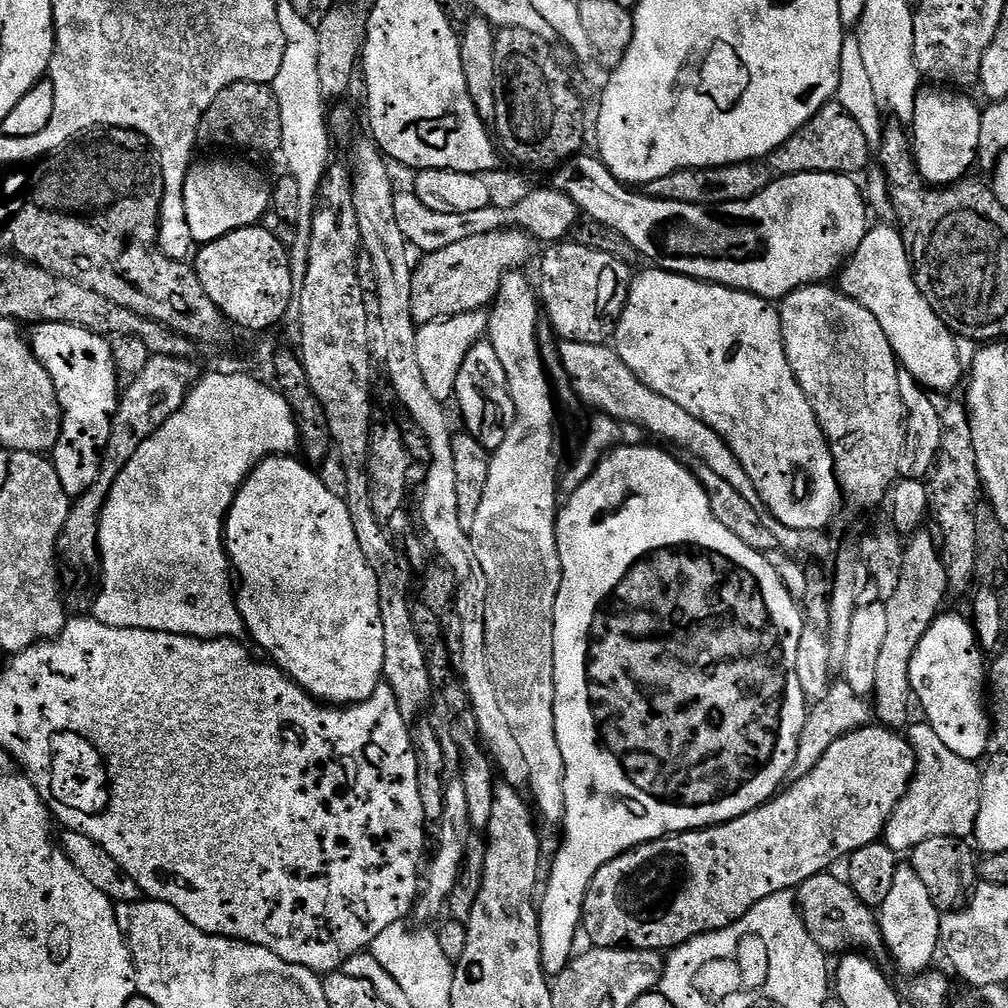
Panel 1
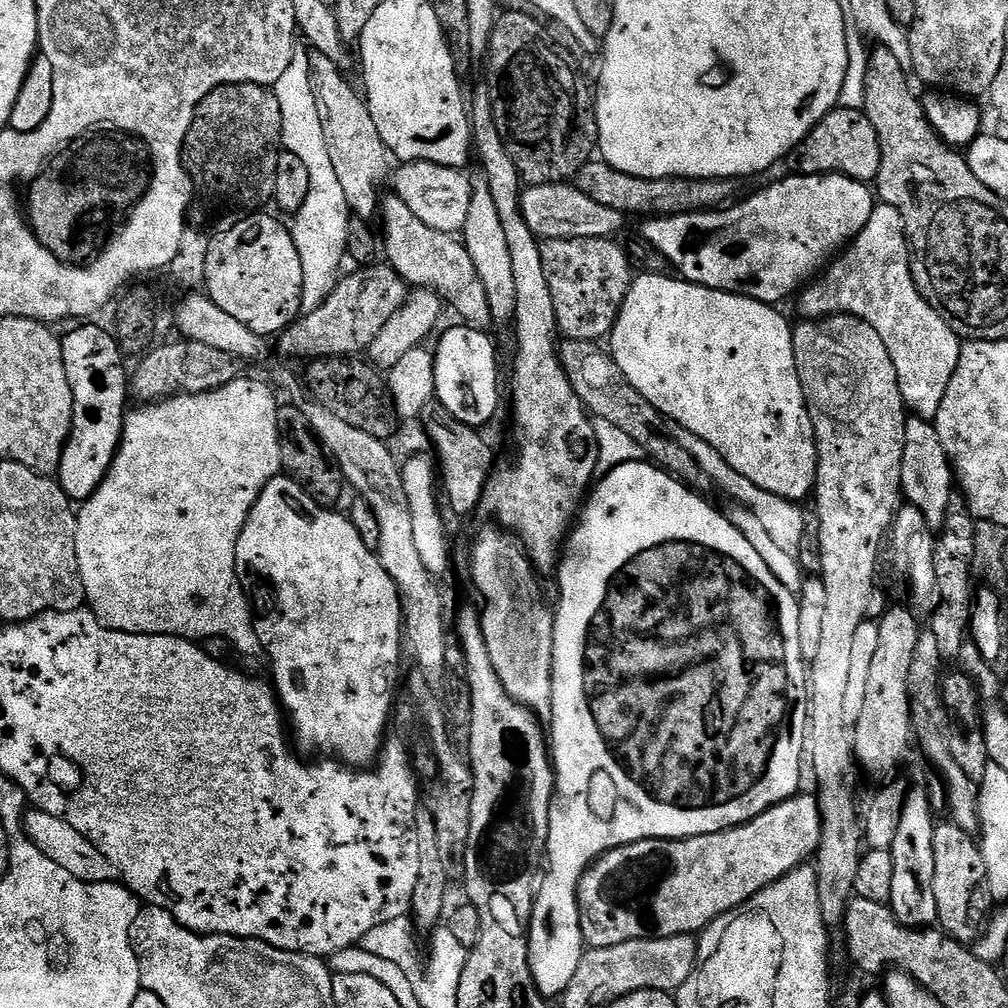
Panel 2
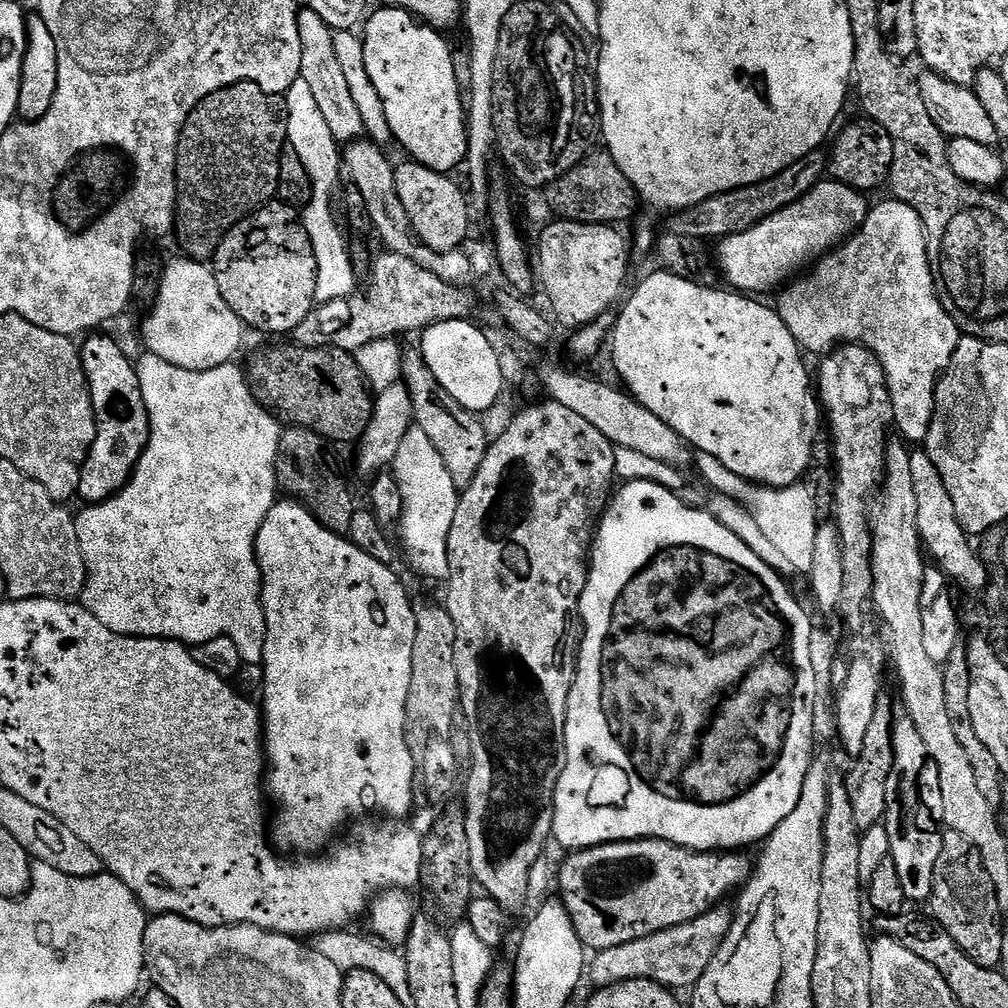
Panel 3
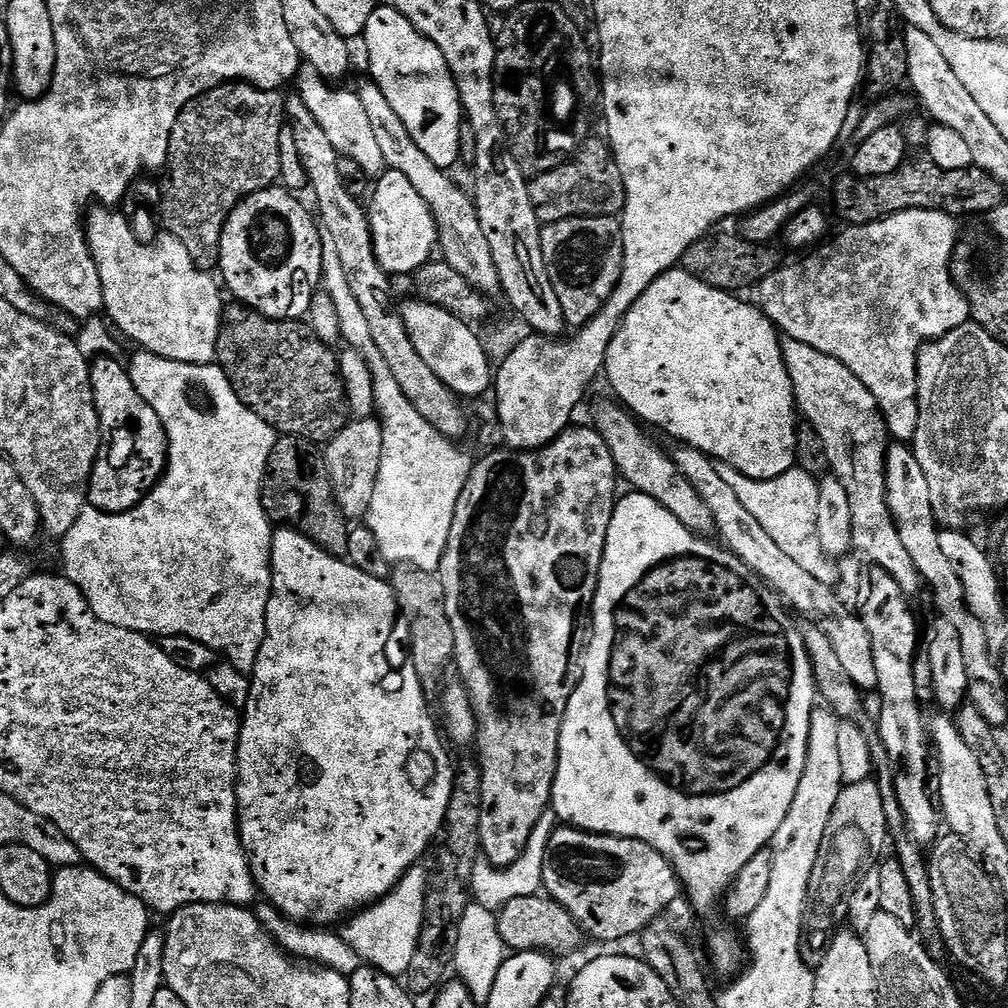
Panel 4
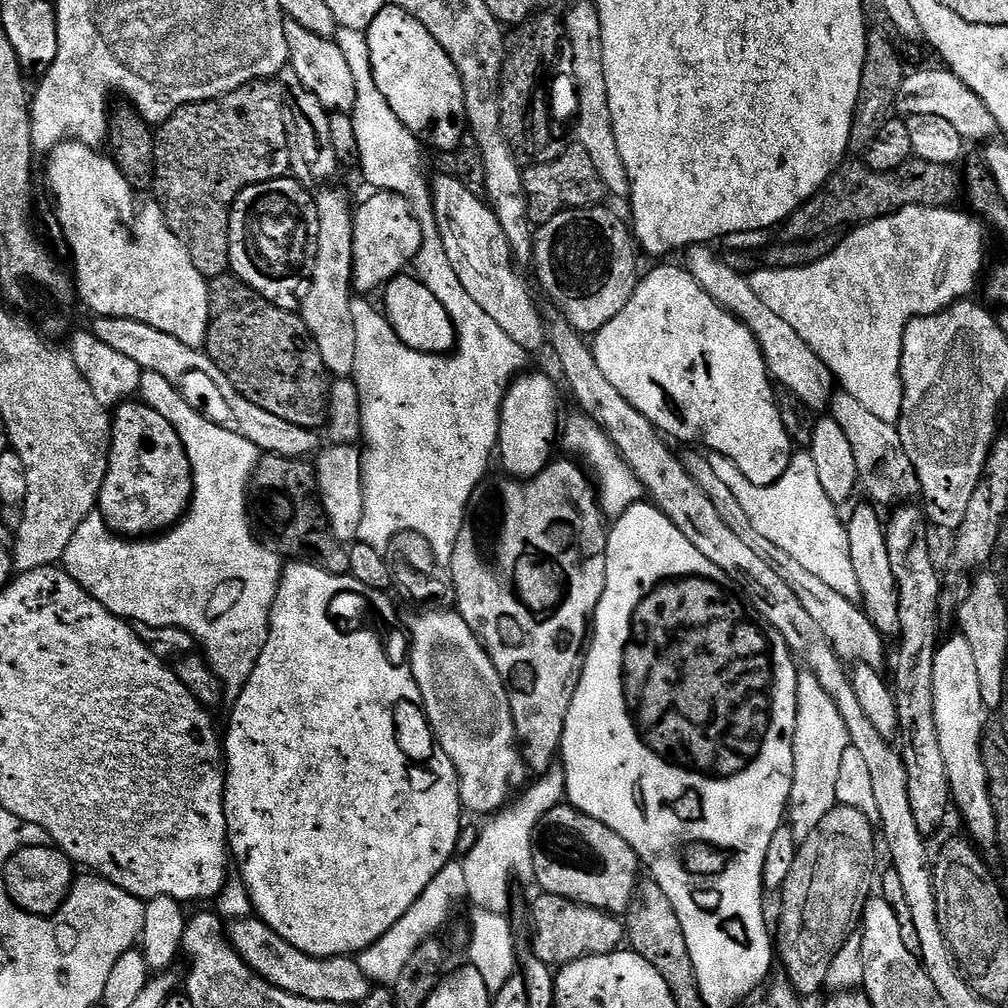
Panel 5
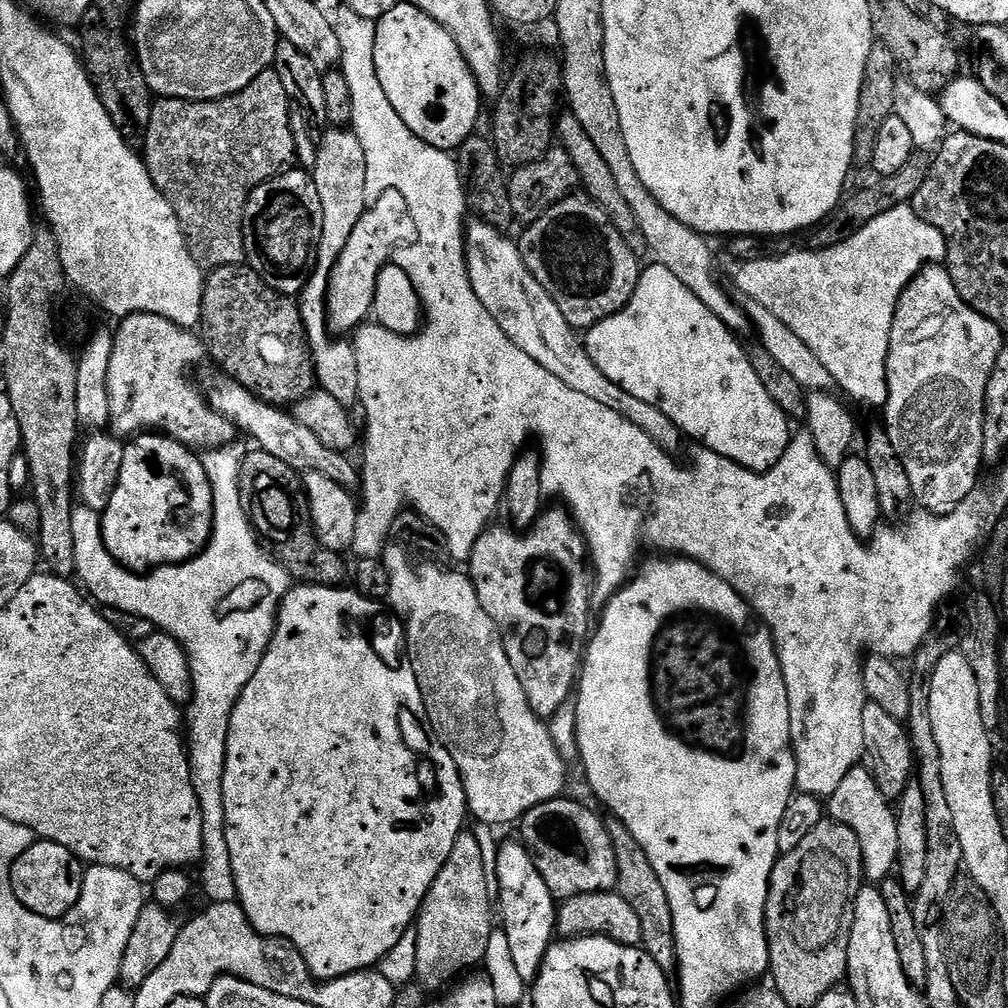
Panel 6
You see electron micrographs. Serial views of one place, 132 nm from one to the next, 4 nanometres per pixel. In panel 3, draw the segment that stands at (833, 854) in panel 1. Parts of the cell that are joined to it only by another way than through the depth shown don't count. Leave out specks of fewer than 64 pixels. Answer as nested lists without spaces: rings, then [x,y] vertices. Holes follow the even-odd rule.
[[[622,840],[615,844],[599,844],[597,848],[573,851],[558,868],[559,899],[574,922],[574,930],[585,949],[593,953],[610,950],[610,946],[626,946],[638,938],[658,934],[667,928],[682,926],[709,908],[717,907],[723,896],[743,889],[753,874],[754,864],[740,850],[726,852],[694,852],[680,848],[668,840]]]

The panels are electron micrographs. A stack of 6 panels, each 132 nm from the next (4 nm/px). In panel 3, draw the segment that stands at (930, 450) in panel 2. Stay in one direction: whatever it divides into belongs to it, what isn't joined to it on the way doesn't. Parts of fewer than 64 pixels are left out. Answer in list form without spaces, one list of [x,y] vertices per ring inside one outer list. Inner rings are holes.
[[[927,451],[912,452],[910,458],[910,475],[914,481],[914,495],[918,501],[918,530],[920,531],[921,545],[927,555],[933,556],[935,567],[939,568],[949,581],[961,584],[964,588],[983,590],[988,587],[988,567],[979,558],[977,549],[967,532],[956,521],[954,501],[946,491],[942,476],[934,462],[930,462]]]

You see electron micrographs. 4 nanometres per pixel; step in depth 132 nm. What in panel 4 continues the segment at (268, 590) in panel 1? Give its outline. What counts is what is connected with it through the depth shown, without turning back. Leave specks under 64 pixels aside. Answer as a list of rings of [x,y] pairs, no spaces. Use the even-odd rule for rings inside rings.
[[[284,526],[284,527],[281,527],[281,528],[280,528],[280,529],[279,529],[279,531],[277,531],[277,532],[276,532],[276,533],[275,533],[275,535],[273,535],[273,538],[272,538],[272,597],[271,597],[271,598],[269,598],[269,600],[268,600],[268,605],[267,605],[267,606],[266,606],[266,634],[265,634],[265,635],[264,635],[264,641],[263,641],[263,642],[262,642],[262,650],[261,650],[261,651],[260,651],[260,653],[259,653],[259,654],[258,654],[258,662],[257,662],[257,663],[256,663],[256,664],[255,664],[255,665],[254,665],[254,667],[253,667],[253,668],[252,668],[252,670],[251,670],[251,673],[250,673],[250,679],[251,679],[251,682],[252,682],[252,685],[251,685],[251,686],[250,686],[250,698],[249,698],[249,699],[248,699],[248,701],[247,701],[247,702],[246,702],[246,706],[245,706],[245,707],[244,707],[244,708],[243,708],[243,709],[242,709],[242,719],[241,719],[241,721],[240,721],[240,745],[239,745],[239,746],[238,746],[238,762],[237,762],[237,763],[236,763],[236,810],[237,810],[237,813],[238,813],[238,819],[239,819],[239,821],[240,821],[240,841],[241,841],[241,842],[242,842],[242,846],[243,846],[243,847],[244,847],[244,853],[245,853],[245,854],[246,854],[246,855],[247,855],[247,856],[248,856],[248,863],[249,863],[249,864],[251,864],[251,865],[252,865],[252,877],[254,877],[254,879],[255,879],[255,880],[256,880],[256,886],[257,886],[257,889],[259,889],[259,891],[260,891],[260,892],[261,892],[261,893],[262,893],[262,896],[263,896],[263,899],[264,899],[264,900],[265,900],[265,901],[267,901],[267,903],[269,903],[269,904],[271,904],[271,905],[272,905],[272,907],[273,907],[273,908],[275,908],[275,909],[276,909],[276,911],[278,911],[278,912],[280,912],[280,913],[282,913],[282,914],[283,914],[283,916],[287,916],[287,917],[288,917],[288,919],[289,919],[289,920],[298,920],[298,921],[300,921],[300,923],[301,923],[301,924],[306,924],[306,925],[309,925],[309,926],[336,926],[336,923],[338,923],[338,924],[337,924],[337,925],[339,925],[339,924],[340,924],[340,923],[341,923],[341,921],[343,921],[343,920],[344,920],[344,919],[345,919],[345,918],[347,918],[347,917],[349,917],[349,916],[351,916],[351,915],[353,915],[353,914],[355,914],[355,913],[357,913],[357,912],[359,912],[359,911],[360,911],[360,909],[362,909],[362,908],[366,908],[366,907],[368,907],[368,905],[370,905],[370,904],[374,904],[374,903],[376,903],[376,901],[378,901],[378,900],[380,900],[380,899],[381,899],[381,898],[382,898],[382,897],[383,897],[383,896],[384,896],[384,895],[386,895],[386,894],[387,894],[387,893],[388,893],[388,891],[390,891],[390,889],[392,889],[392,888],[393,888],[393,886],[395,886],[395,885],[396,885],[396,883],[398,883],[398,881],[400,881],[400,879],[401,879],[401,878],[403,878],[403,876],[405,876],[405,875],[406,875],[406,873],[408,873],[408,870],[409,870],[409,868],[411,868],[411,867],[413,867],[413,866],[416,866],[416,865],[419,865],[419,864],[420,864],[420,863],[421,863],[421,861],[423,861],[423,860],[420,860],[420,859],[422,859],[422,858],[423,858],[423,856],[424,856],[424,851],[426,851],[426,850],[427,850],[427,848],[428,848],[428,847],[429,847],[429,848],[428,848],[428,851],[429,851],[429,849],[431,849],[431,848],[432,848],[432,847],[433,847],[433,845],[435,845],[435,844],[436,844],[436,843],[437,843],[437,840],[438,840],[438,837],[439,837],[439,836],[440,836],[440,835],[441,835],[441,833],[443,833],[443,830],[444,830],[444,818],[445,818],[445,816],[446,816],[446,810],[447,810],[447,809],[448,809],[448,806],[449,806],[449,804],[450,804],[450,798],[451,798],[451,797],[452,797],[452,790],[453,790],[453,787],[454,787],[454,764],[453,764],[453,768],[452,768],[452,760],[451,760],[451,758],[450,758],[450,757],[448,757],[448,752],[447,752],[447,750],[446,750],[446,749],[444,749],[444,744],[445,744],[445,741],[444,741],[444,740],[443,740],[443,739],[442,739],[442,732],[441,732],[441,729],[440,729],[440,728],[439,728],[439,727],[438,727],[438,724],[437,724],[437,728],[438,728],[438,729],[436,729],[436,724],[435,724],[435,722],[434,722],[434,721],[432,721],[432,712],[431,712],[431,710],[430,710],[430,709],[428,709],[428,700],[429,700],[429,697],[428,697],[428,696],[427,696],[427,695],[426,695],[426,693],[425,693],[425,690],[424,690],[424,686],[423,686],[423,684],[421,684],[421,683],[420,683],[420,679],[419,679],[419,678],[418,678],[418,674],[417,674],[417,673],[416,673],[416,671],[414,671],[414,670],[413,670],[413,668],[411,668],[411,666],[404,666],[404,669],[402,669],[402,670],[401,670],[401,672],[396,672],[396,673],[394,673],[394,674],[393,674],[393,676],[388,676],[388,656],[387,656],[387,652],[388,652],[388,639],[390,639],[390,638],[391,638],[391,636],[392,636],[392,627],[394,627],[394,626],[395,626],[395,624],[396,624],[396,620],[397,620],[397,624],[398,624],[398,609],[397,609],[397,607],[396,607],[396,596],[395,596],[395,594],[393,594],[393,593],[392,593],[392,585],[391,585],[391,583],[389,583],[389,581],[388,581],[388,580],[379,580],[379,579],[378,579],[378,578],[370,578],[370,574],[366,574],[366,573],[365,573],[365,572],[363,572],[363,571],[362,571],[362,570],[358,570],[358,569],[357,569],[357,568],[356,568],[356,567],[355,567],[355,566],[353,566],[353,565],[352,565],[352,564],[350,564],[350,563],[348,563],[348,561],[347,561],[347,559],[344,559],[344,558],[341,558],[341,557],[338,557],[338,556],[332,556],[332,555],[331,555],[331,554],[330,554],[330,553],[329,553],[329,552],[327,552],[327,551],[326,551],[326,550],[322,550],[322,549],[321,549],[321,548],[320,548],[320,547],[318,547],[318,546],[317,546],[317,545],[316,545],[316,543],[314,543],[314,542],[313,542],[313,540],[311,540],[311,539],[310,539],[310,538],[306,538],[306,537],[305,537],[305,536],[303,536],[303,535],[302,535],[302,533],[300,533],[300,532],[297,532],[297,531],[296,531],[296,529],[295,529],[295,528],[289,528],[289,527],[287,527],[287,526]]]

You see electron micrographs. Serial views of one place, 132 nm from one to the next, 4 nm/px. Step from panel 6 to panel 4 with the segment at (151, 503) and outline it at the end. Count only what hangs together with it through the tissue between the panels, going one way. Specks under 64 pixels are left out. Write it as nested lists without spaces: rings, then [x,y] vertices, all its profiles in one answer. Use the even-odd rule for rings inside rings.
[[[96,358],[91,361],[92,369],[92,389],[94,390],[94,406],[98,410],[98,418],[100,419],[100,449],[98,450],[98,458],[94,462],[94,470],[92,476],[88,479],[88,504],[91,507],[102,510],[103,512],[128,512],[135,504],[139,504],[140,499],[150,491],[164,474],[164,468],[168,464],[168,432],[166,431],[165,421],[158,418],[158,414],[154,414],[154,410],[142,398],[142,394],[138,394],[138,390],[134,390],[134,382],[130,382],[130,374],[127,367],[123,363],[119,364],[116,358]]]

